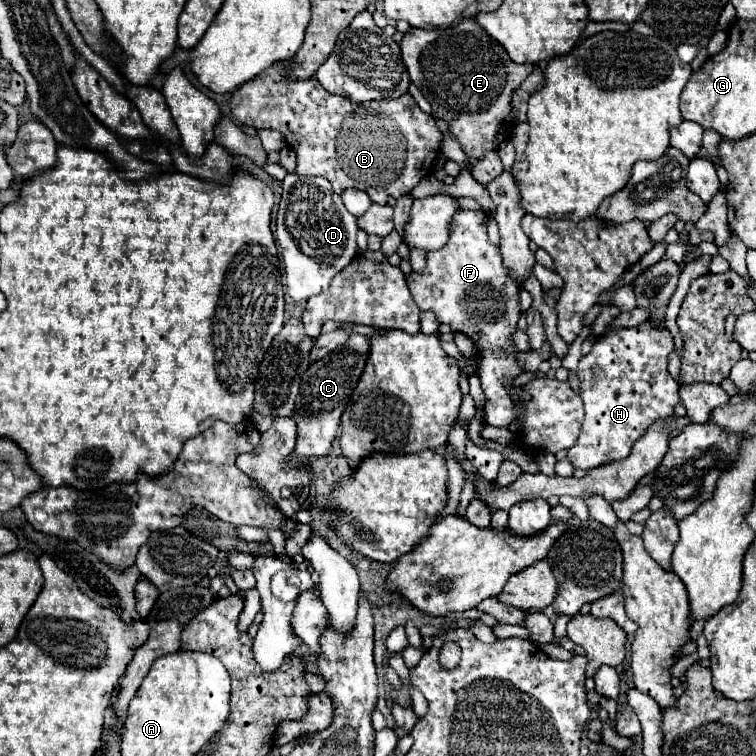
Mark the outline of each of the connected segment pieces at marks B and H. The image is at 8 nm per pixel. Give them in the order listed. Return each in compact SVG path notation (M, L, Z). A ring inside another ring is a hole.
M280 60L256 76L252 82L244 84L232 94L230 106L236 122L260 128L276 130L284 136L288 146L296 152L298 174L322 176L332 182L336 192L346 188L362 190L370 196L374 204L386 204L388 198L400 198L410 194L410 190L426 176L432 174L434 160L440 152L442 134L436 128L434 116L424 114L410 94L404 94L396 100L372 100L368 104L352 104L344 96L332 96L324 92L320 82L312 76L306 80L288 80L286 70L292 66L292 60Z
M644 322L636 328L610 330L600 336L590 354L582 356L578 364L578 380L584 400L584 424L578 442L568 450L568 460L574 468L592 470L614 460L624 460L630 454L634 442L658 420L674 418L674 406L680 404L678 388L680 384L668 372L668 356L674 352L674 338L666 328L652 328L652 324Z

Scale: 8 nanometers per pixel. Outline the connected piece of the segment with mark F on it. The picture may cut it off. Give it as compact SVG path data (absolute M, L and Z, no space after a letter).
M456 212L450 226L450 242L444 248L427 254L426 268L406 276L412 298L420 310L434 312L442 324L448 324L454 332L466 334L476 342L476 376L480 378L486 396L486 420L492 426L508 426L514 420L514 412L512 398L504 390L502 378L514 378L524 372L516 360L520 350L512 344L512 334L516 332L518 318L522 314L520 284L508 276L500 256L500 246L494 246L488 240L484 212Z

